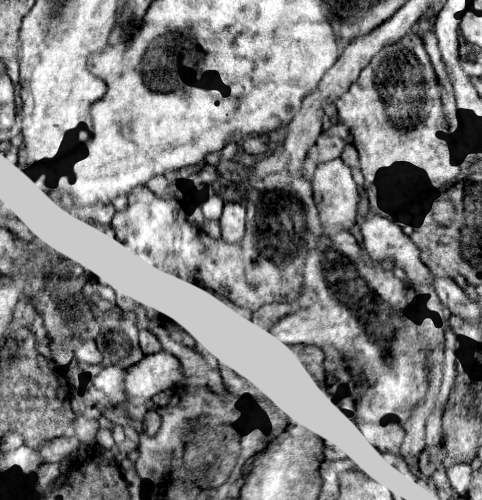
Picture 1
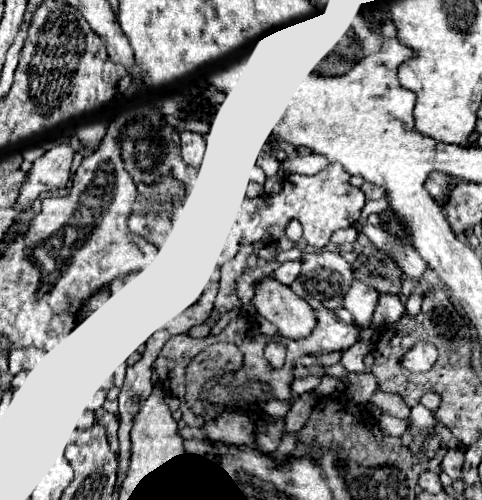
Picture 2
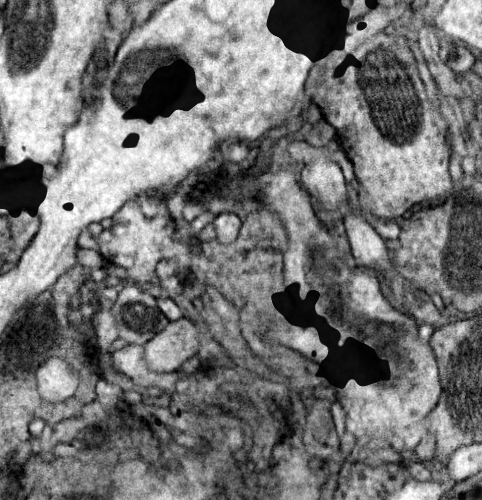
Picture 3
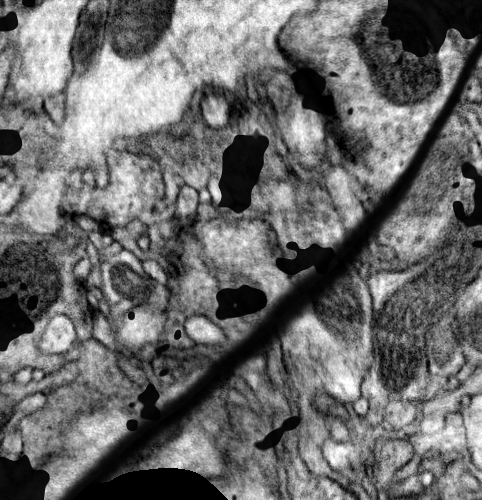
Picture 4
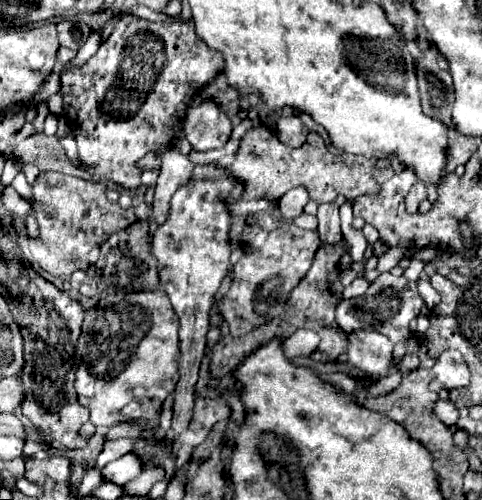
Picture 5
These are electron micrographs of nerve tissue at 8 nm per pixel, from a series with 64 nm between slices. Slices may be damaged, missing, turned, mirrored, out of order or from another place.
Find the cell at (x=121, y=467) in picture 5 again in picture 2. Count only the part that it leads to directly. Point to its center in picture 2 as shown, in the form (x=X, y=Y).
(x=54, y=475)

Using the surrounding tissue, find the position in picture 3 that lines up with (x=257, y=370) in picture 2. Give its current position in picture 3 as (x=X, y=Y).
(x=201, y=405)

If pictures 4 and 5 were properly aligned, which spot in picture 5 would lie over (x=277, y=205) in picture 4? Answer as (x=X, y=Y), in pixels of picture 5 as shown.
(x=238, y=199)

